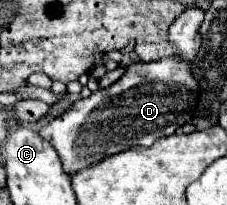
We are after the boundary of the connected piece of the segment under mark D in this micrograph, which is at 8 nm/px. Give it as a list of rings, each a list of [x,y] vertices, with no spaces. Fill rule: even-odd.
[[[176,55],[150,63],[140,61],[130,65],[114,85],[98,89],[88,99],[80,99],[64,115],[44,125],[40,137],[52,143],[64,171],[74,175],[76,171],[130,147],[152,147],[156,139],[168,137],[186,125],[192,119],[196,105],[198,83],[188,63],[176,59]]]

